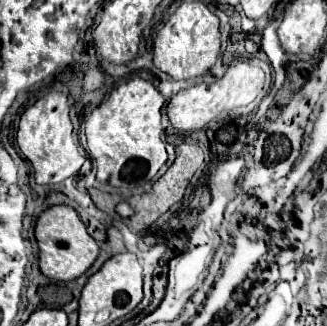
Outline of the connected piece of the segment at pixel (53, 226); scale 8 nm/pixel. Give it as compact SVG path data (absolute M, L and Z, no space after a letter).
M67 205L49 207L47 211L43 211L39 215L37 227L35 227L35 239L39 245L41 273L49 279L73 281L79 275L83 275L99 255L99 247L97 247L95 239L87 233L85 223L77 215L77 211L73 207L67 207Z

